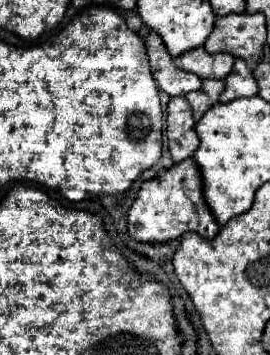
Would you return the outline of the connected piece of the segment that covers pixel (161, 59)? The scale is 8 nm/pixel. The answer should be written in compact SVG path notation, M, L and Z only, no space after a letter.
M149 31L147 39L145 39L145 51L147 51L151 75L157 81L159 89L165 91L167 95L171 95L171 97L187 95L201 87L201 79L197 75L177 69L173 65L173 59L169 57L161 37L155 31Z

